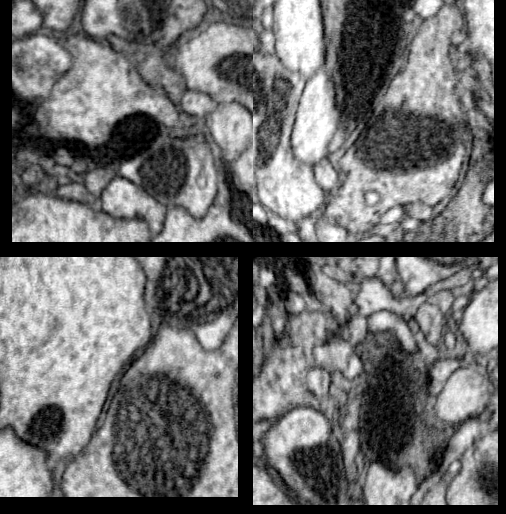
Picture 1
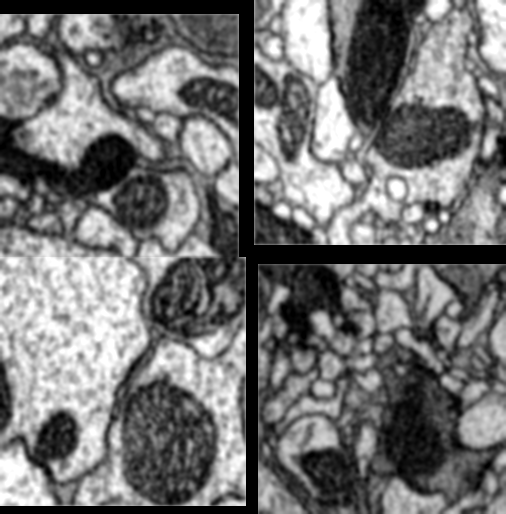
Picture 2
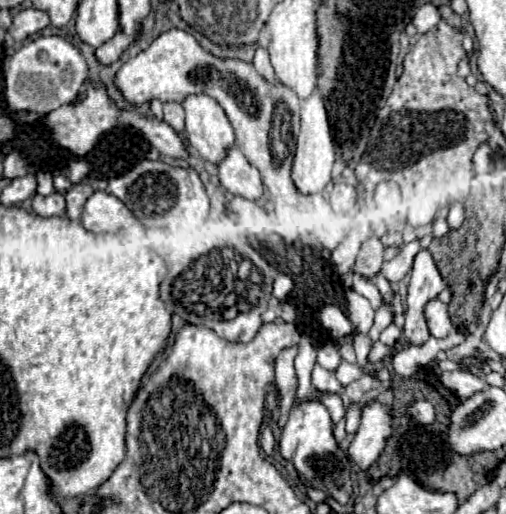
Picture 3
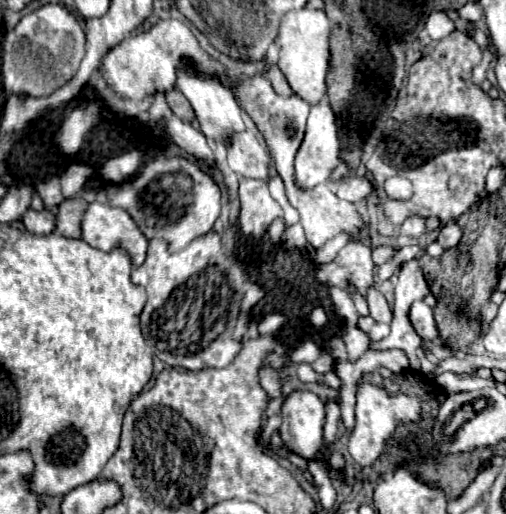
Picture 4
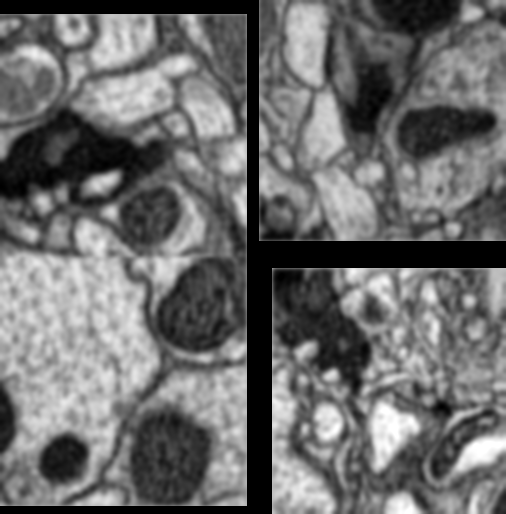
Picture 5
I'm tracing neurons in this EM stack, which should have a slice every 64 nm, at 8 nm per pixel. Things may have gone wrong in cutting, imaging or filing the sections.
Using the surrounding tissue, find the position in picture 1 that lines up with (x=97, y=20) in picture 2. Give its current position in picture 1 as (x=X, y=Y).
(x=124, y=5)

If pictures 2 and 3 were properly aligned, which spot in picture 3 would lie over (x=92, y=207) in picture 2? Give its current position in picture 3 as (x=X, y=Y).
(x=103, y=192)

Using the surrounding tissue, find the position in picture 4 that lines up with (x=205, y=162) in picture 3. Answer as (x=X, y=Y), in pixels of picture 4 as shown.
(x=220, y=151)

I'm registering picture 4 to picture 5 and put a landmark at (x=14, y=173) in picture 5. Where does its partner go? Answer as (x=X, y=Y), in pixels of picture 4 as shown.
(x=27, y=160)

